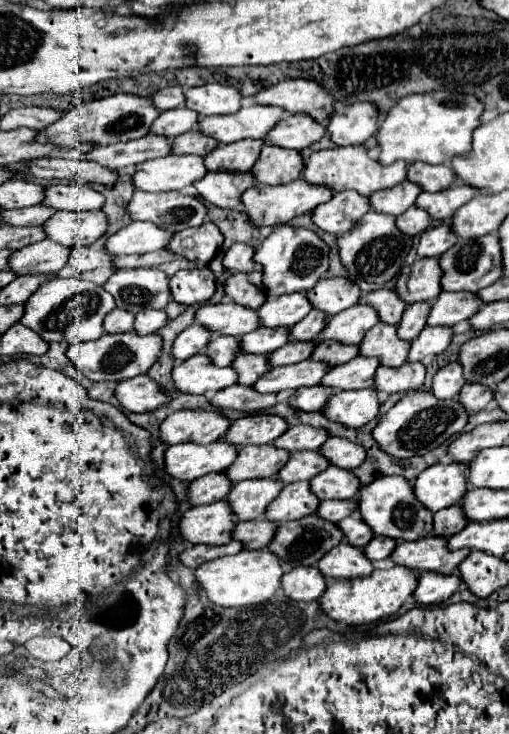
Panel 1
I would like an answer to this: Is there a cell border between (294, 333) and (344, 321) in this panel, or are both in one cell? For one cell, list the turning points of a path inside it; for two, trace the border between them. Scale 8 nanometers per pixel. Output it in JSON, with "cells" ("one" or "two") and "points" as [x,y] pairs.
{"cells":"two","points":[[312,341],[313,338],[319,332],[321,332],[323,328],[325,328],[326,317]]}

